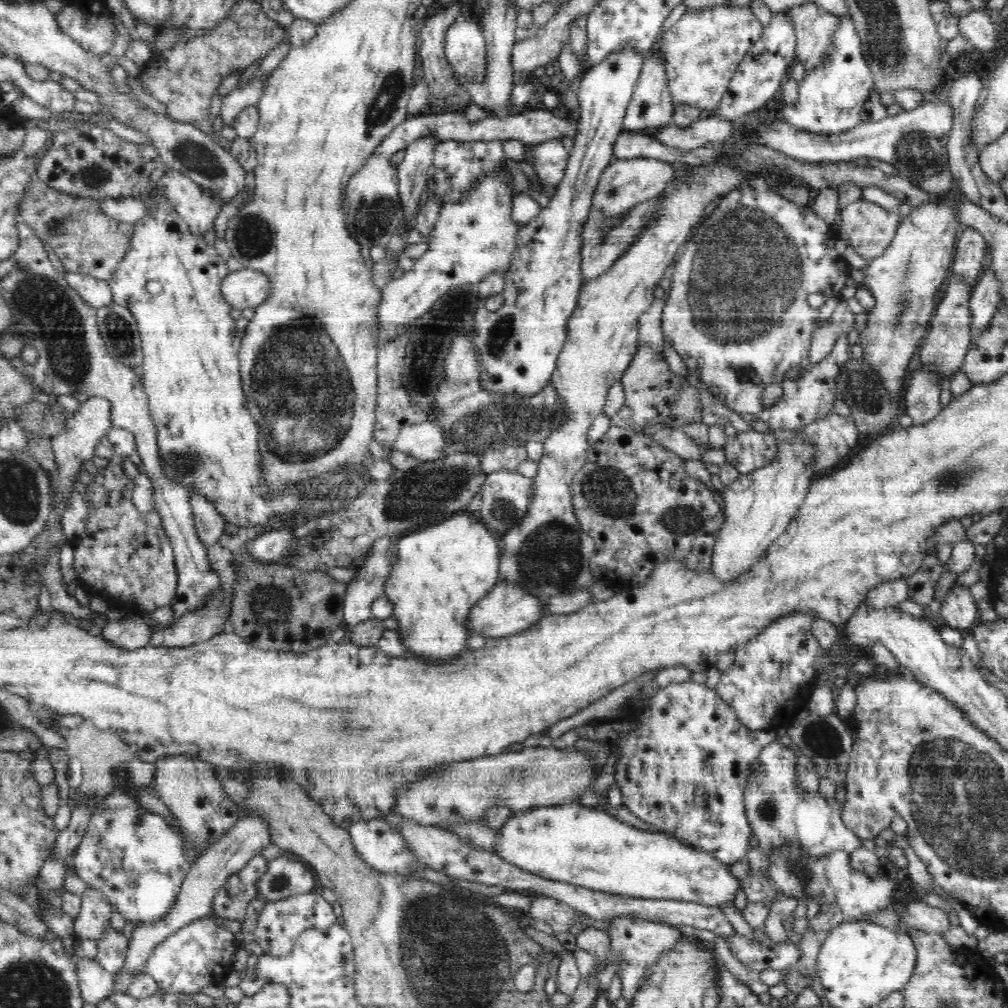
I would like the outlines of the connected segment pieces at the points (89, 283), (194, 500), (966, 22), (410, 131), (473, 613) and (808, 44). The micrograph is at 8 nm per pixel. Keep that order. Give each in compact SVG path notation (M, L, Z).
M68 270L63 277L90 306L102 308L113 303L112 289L107 281Z
M196 493L190 497L193 522L200 541L208 548L219 542L227 523L218 513L214 503Z
M986 9L973 10L966 16L958 16L958 31L972 47L982 53L990 53L1002 44L999 38L999 27L992 23L991 11Z
M529 109L523 112L508 116L508 118L499 118L498 116L487 116L476 122L470 122L465 112L449 112L447 114L438 114L430 116L412 116L404 119L386 138L376 146L374 153L382 157L392 157L398 150L406 148L414 140L424 135L434 135L438 140L455 140L460 142L491 141L491 140L520 140L525 145L536 144L545 140L560 139L567 135L573 138L577 128L575 121L568 121L564 118L558 118L551 114L549 110Z
M498 582L485 598L482 598L469 612L465 629L471 634L480 634L487 639L509 637L526 630L544 616L543 606L546 601L536 595L530 595L518 585Z
M812 1L803 2L803 5L790 7L782 12L792 23L794 33L796 33L796 60L804 65L806 72L814 70L816 66L820 66L832 50L832 42L834 42L834 34L838 30L837 26L840 22L839 17L822 9Z

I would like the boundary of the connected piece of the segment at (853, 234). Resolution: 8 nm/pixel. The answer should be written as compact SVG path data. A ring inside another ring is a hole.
M862 198L845 206L840 214L848 244L867 261L890 246L901 221L897 211L888 211Z

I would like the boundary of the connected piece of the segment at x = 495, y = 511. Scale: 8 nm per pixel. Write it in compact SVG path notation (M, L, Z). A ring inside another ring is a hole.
M499 470L486 475L479 492L482 494L482 505L477 517L493 534L504 538L504 534L510 532L516 524L520 524L520 520L530 510L529 504L533 497L533 479L520 474L517 470Z

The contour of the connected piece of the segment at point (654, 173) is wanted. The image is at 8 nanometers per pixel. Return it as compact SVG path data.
M654 158L613 160L601 175L594 192L591 207L602 209L606 217L615 217L634 208L641 202L662 195L674 180L674 166Z

